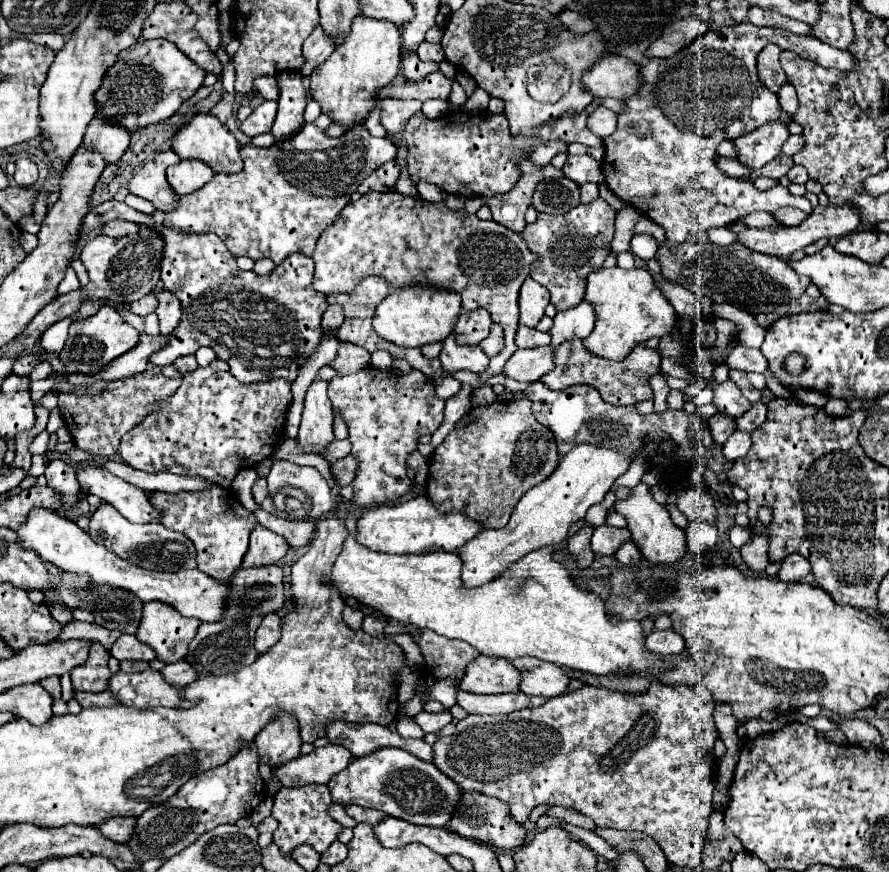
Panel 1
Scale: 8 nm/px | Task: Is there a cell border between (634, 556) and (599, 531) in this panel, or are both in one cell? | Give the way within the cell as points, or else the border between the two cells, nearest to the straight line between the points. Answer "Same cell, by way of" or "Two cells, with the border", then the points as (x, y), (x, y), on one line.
Two cells, with the border (615, 555), (615, 553), (618, 551), (618, 548), (620, 548), (620, 546), (624, 544), (625, 541), (631, 539)

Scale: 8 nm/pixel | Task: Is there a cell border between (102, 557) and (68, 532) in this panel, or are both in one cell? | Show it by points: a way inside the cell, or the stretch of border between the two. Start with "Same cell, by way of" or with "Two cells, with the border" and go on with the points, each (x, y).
Same cell, by way of (84, 551)

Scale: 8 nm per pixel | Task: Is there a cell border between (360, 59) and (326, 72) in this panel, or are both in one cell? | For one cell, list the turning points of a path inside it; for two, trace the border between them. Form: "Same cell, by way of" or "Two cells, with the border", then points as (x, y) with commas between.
Same cell, by way of (347, 80)

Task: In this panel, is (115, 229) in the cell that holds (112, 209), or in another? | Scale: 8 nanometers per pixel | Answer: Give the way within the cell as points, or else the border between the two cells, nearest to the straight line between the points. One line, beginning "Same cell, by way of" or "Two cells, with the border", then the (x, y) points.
Two cells, with the border (100, 232), (104, 224), (107, 224), (108, 222), (115, 220), (116, 218), (125, 218), (126, 220), (131, 220), (132, 222), (141, 225)

